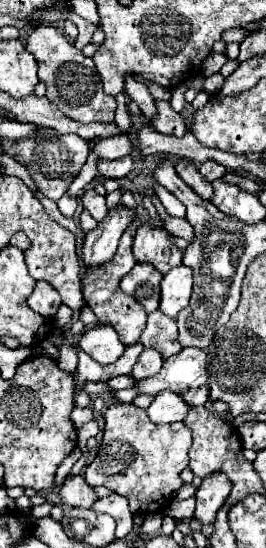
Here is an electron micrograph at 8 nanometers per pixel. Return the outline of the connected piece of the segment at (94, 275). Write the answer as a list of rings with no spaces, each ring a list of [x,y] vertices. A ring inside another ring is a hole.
[[[127,230],[121,236],[117,254],[113,256],[113,260],[109,260],[109,264],[105,264],[105,268],[97,268],[97,272],[89,272],[89,270],[83,272],[83,296],[85,296],[87,306],[97,314],[101,324],[109,324],[117,330],[117,334],[125,346],[139,342],[139,336],[145,328],[145,318],[147,318],[147,312],[141,308],[141,304],[137,304],[137,300],[133,300],[133,296],[121,292],[121,288],[119,288],[121,278],[137,264],[137,260],[133,258],[133,252],[131,252],[131,244],[133,244],[133,236],[131,236],[131,230]]]

